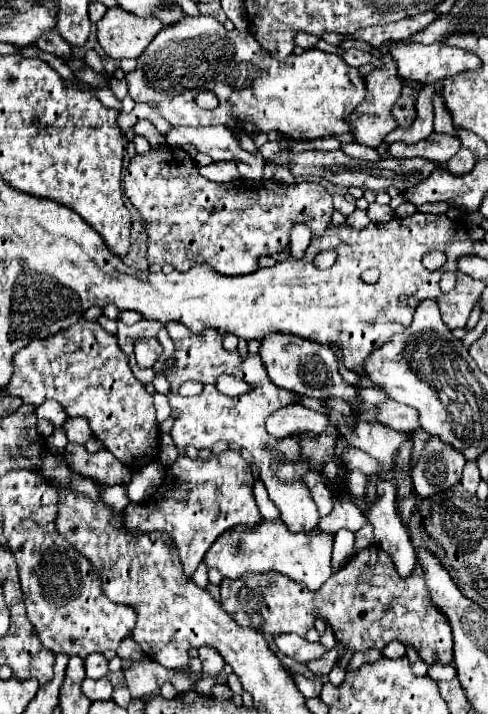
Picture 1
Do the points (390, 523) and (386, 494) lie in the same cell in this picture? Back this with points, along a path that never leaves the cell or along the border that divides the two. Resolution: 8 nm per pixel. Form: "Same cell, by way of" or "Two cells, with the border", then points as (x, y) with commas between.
Same cell, by way of (387, 509)

